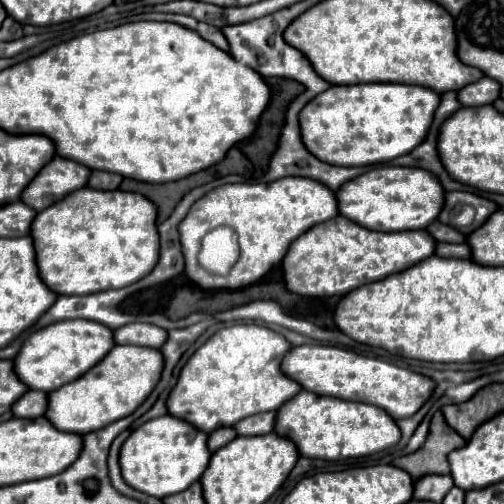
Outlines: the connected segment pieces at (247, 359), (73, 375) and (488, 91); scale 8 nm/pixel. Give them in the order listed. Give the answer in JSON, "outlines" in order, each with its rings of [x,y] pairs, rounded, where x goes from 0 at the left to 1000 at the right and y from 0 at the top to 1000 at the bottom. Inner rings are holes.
{"outlines":[[[[470,643],[470,647],[450,647],[427,659],[363,726],[351,766],[331,790],[331,810],[335,821],[367,829],[371,837],[383,837],[403,857],[423,857],[435,845],[466,845],[474,833],[514,821],[514,817],[534,817],[534,813],[554,813],[562,798],[573,798],[581,786],[597,778],[597,762],[577,754],[562,730],[558,714],[565,702],[577,698],[577,683],[550,659],[510,647],[510,643]]],[[[121,635],[65,659],[34,702],[34,742],[62,774],[113,774],[181,734],[228,687],[224,655],[185,635]]],[[[962,151],[950,163],[938,163],[923,171],[923,179],[911,179],[911,202],[919,210],[958,210],[958,206],[978,206],[990,194],[994,167],[982,163],[978,155]]]]}

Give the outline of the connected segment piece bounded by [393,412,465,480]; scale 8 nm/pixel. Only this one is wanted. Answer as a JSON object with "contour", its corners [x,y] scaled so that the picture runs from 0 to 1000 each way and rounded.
{"contour":[[[867,817],[855,833],[847,877],[827,897],[800,909],[784,909],[780,921],[796,933],[808,933],[819,952],[831,952],[851,940],[891,940],[887,905],[919,885],[923,873],[883,837],[879,821]]]}

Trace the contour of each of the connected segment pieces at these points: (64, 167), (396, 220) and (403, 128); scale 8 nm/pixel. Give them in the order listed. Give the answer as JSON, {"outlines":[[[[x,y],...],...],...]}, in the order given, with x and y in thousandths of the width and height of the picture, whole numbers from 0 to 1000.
{"outlines":[[[[113,310],[65,361],[58,365],[58,377],[42,389],[42,397],[54,401],[54,409],[65,409],[73,421],[89,417],[93,409],[117,401],[145,377],[157,377],[173,369],[181,337],[141,313]]],[[[752,329],[669,377],[677,429],[748,458],[800,458],[845,454],[879,417],[883,373],[863,345],[839,333]]],[[[815,167],[657,171],[597,218],[597,270],[609,298],[649,325],[736,329],[823,298],[859,246],[875,187]]]]}

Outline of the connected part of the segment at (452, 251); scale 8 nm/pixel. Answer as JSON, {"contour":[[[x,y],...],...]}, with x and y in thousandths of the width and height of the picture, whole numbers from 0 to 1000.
{"contour":[[[867,480],[867,500],[871,508],[887,512],[935,512],[935,492],[927,484],[879,484]]]}

